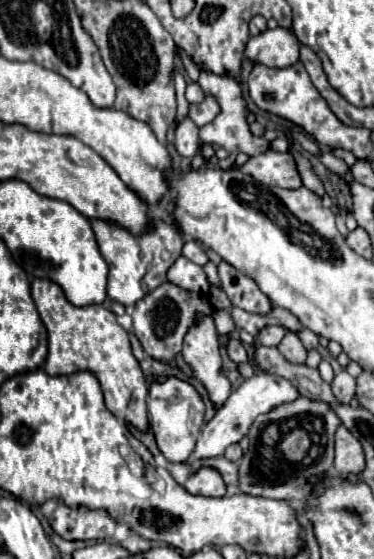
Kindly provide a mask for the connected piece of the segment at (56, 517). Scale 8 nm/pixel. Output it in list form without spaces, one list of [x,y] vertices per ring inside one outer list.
[[[59,505],[51,517],[51,527],[63,539],[111,539],[117,521],[107,511]]]

